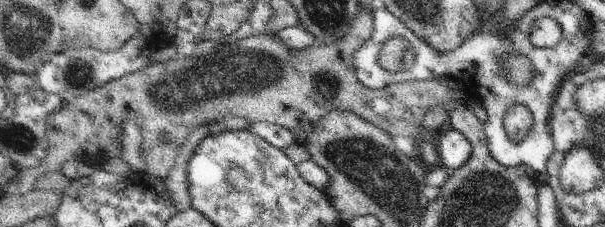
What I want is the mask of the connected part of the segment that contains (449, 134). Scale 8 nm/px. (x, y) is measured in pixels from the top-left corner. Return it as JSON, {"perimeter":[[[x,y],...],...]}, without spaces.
{"perimeter":[[[453,128],[443,130],[438,151],[442,164],[451,170],[461,168],[472,155],[472,144],[467,137]]]}

